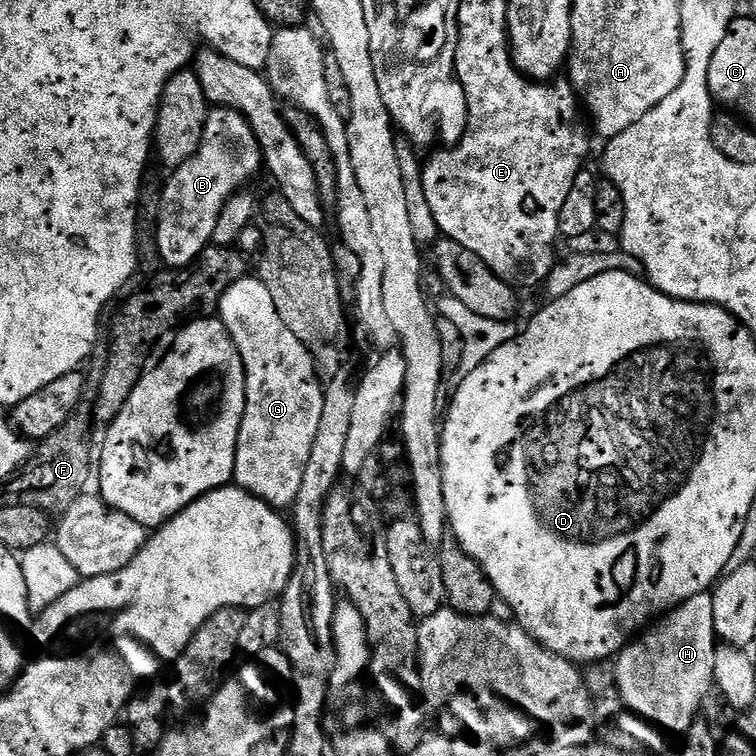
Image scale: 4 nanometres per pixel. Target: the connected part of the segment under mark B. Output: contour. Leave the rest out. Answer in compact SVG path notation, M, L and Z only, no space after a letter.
M216 106L211 109L206 118L206 126L202 130L202 140L191 160L175 169L172 176L162 184L160 193L160 221L156 227L156 251L159 259L164 260L169 269L185 268L200 255L202 249L212 244L214 226L218 226L218 214L222 214L222 206L228 199L241 191L244 184L256 171L262 168L262 149L260 137L252 127L252 121L238 108Z

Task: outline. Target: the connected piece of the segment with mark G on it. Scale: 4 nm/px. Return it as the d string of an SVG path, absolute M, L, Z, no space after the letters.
M245 278L234 282L234 286L230 286L230 290L226 290L220 300L218 319L232 335L240 357L244 359L244 371L248 373L248 401L242 426L238 430L234 462L235 487L246 489L277 510L287 509L298 498L298 489L302 487L302 473L306 471L306 462L310 462L310 448L314 446L318 426L322 423L326 388L320 382L316 360L312 351L298 338L298 334L294 334L294 330L290 330L290 326L282 322L274 306L274 298L270 298L270 290L266 290L263 280L259 278Z

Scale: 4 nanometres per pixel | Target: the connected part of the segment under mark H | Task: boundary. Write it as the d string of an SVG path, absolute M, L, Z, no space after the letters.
M699 592L694 598L683 600L660 622L649 636L641 635L615 657L616 682L629 711L663 731L684 734L699 713L698 698L715 679L718 637L714 630L712 592Z

